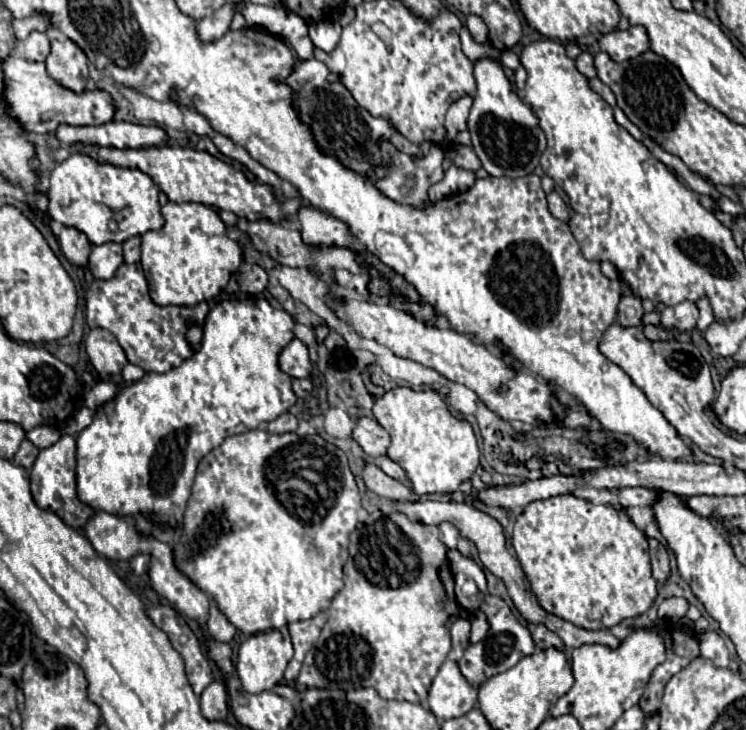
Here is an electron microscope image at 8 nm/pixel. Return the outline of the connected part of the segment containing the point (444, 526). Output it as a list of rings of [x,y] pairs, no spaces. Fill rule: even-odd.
[[[442,522],[442,524],[438,526],[438,530],[440,530],[440,540],[442,540],[450,550],[454,550],[456,544],[458,544],[458,538],[460,538],[458,528],[452,526],[452,524],[448,524],[448,522]]]

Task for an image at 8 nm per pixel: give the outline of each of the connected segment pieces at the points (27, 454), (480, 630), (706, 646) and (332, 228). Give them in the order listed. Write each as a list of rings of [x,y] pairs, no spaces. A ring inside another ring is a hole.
[[[24,440],[24,442],[20,444],[20,450],[18,450],[16,456],[14,456],[14,464],[30,470],[32,464],[34,464],[34,460],[36,460],[36,456],[38,456],[38,452],[40,452],[40,450],[38,450],[30,440]]]
[[[478,610],[478,612],[476,612],[474,616],[472,616],[472,630],[470,630],[470,642],[472,642],[472,644],[476,644],[476,642],[484,640],[484,636],[488,634],[488,630],[490,630],[490,624],[488,624],[488,620],[486,620],[486,614]]]
[[[706,632],[700,634],[700,654],[702,658],[710,660],[716,668],[728,668],[730,664],[730,656],[728,656],[728,648],[724,644],[724,640],[716,634],[716,632]]]
[[[302,206],[298,210],[298,222],[302,226],[300,232],[304,244],[316,248],[338,246],[338,248],[354,250],[354,238],[342,220],[322,210],[314,210],[312,206]]]

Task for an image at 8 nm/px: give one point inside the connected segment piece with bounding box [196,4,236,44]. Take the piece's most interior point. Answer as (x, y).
(210, 29)

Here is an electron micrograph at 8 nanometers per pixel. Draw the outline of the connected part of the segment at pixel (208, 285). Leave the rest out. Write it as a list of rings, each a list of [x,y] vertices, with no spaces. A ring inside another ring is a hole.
[[[194,202],[162,206],[164,226],[142,236],[142,268],[150,284],[150,298],[158,306],[198,306],[216,298],[242,264],[242,248],[226,236],[216,210]]]

